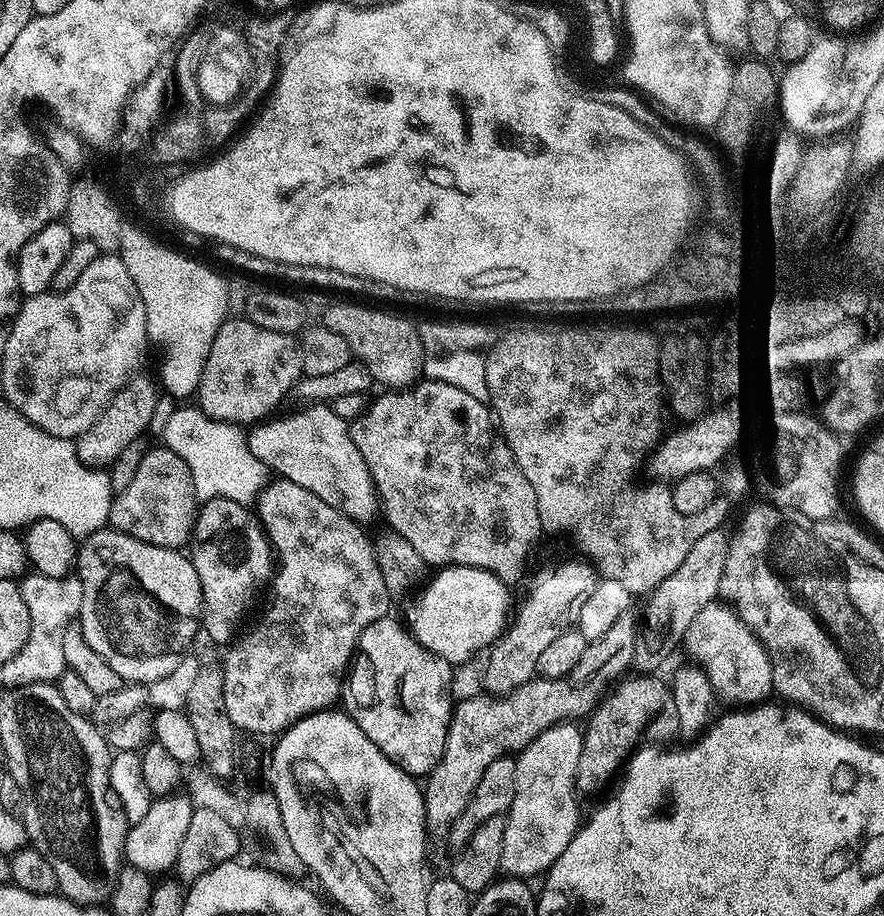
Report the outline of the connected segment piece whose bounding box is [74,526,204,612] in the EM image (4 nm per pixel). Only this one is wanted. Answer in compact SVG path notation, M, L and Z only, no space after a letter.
M105 526L100 531L91 532L90 535L83 537L75 555L74 568L80 578L98 578L98 572L96 572L98 566L90 566L90 564L98 564L98 560L104 556L117 557L124 564L132 564L128 562L132 560L131 552L146 554L146 585L152 589L152 592L156 592L160 599L180 609L180 612L201 610L204 599L198 582L198 574L194 570L191 559L183 551L150 546L146 542L135 540L133 536L127 536L125 532L116 531L111 526Z

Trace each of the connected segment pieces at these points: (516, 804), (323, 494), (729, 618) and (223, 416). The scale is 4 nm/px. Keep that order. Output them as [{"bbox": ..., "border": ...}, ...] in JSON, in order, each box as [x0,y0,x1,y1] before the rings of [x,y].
[{"bbox":[500,721,583,880],"border":[[[564,721],[543,731],[517,755],[514,801],[506,814],[507,826],[500,863],[500,869],[507,877],[528,880],[547,873],[576,836],[582,822],[576,778],[579,755],[583,749],[583,729],[573,721]]]},{"bbox":[246,402,378,522],"border":[[[324,402],[304,407],[308,408],[257,423],[246,436],[250,454],[262,461],[269,473],[281,480],[298,482],[302,490],[318,494],[326,506],[334,506],[343,516],[357,522],[374,519],[378,516],[378,497],[362,454],[358,454],[358,448],[348,437],[346,420],[344,424],[343,418],[332,409],[335,407]]]},{"bbox":[686,602,773,706],"border":[[[713,602],[705,606],[690,626],[686,648],[692,651],[691,657],[707,673],[713,693],[719,699],[721,696],[724,700],[737,700],[740,706],[755,706],[773,695],[772,663],[768,651],[731,603]]]},{"bbox":[198,318,304,426],"border":[[[228,318],[215,335],[201,374],[198,407],[215,420],[252,426],[271,417],[284,395],[299,385],[304,376],[304,353],[296,336],[262,330],[246,318],[239,319]]]}]

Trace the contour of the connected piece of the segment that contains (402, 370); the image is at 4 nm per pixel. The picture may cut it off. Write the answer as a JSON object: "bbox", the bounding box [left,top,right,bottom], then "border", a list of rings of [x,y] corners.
{"bbox":[321,304,424,388],"border":[[[336,304],[328,307],[321,325],[342,335],[351,348],[353,357],[362,360],[375,383],[386,388],[403,388],[414,384],[423,371],[424,355],[417,325],[402,316],[374,310],[360,304]]]}

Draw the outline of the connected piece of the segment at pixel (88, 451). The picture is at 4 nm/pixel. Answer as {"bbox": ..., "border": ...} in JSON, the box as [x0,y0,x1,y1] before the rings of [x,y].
{"bbox":[75,375,161,467],"border":[[[133,375],[127,384],[122,385],[99,418],[82,435],[75,437],[76,453],[89,467],[111,466],[130,442],[148,432],[146,430],[156,416],[156,403],[159,402],[161,393],[155,379],[152,381],[150,377],[140,375]]]}

